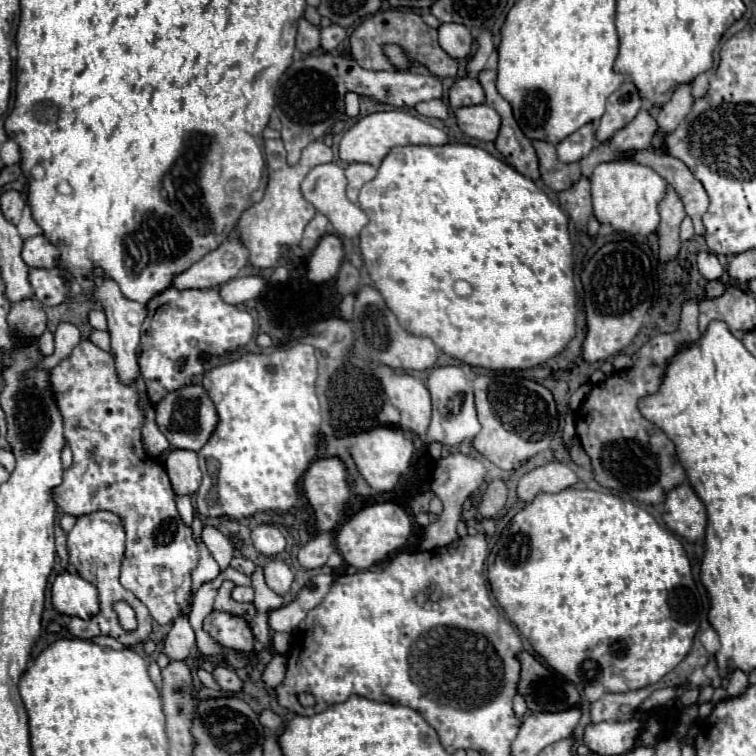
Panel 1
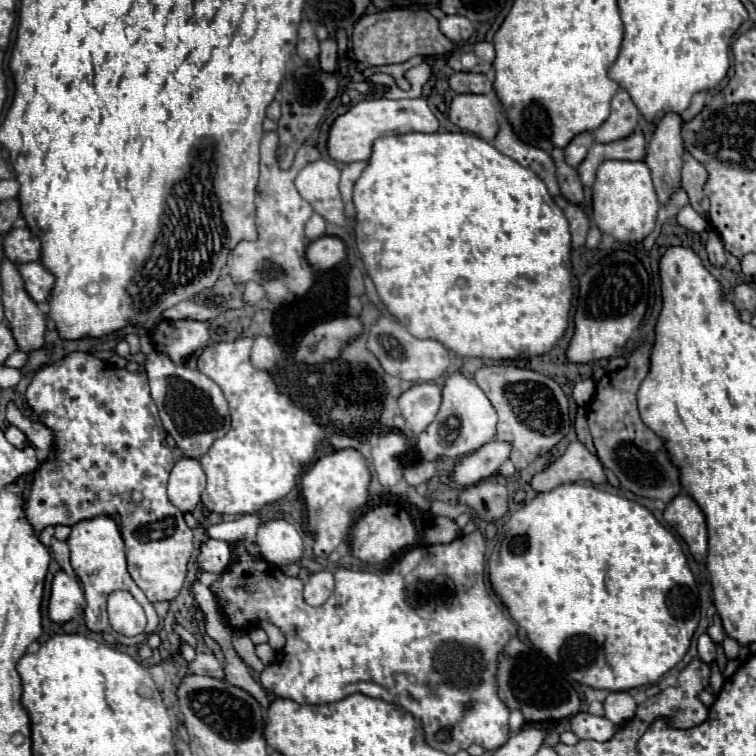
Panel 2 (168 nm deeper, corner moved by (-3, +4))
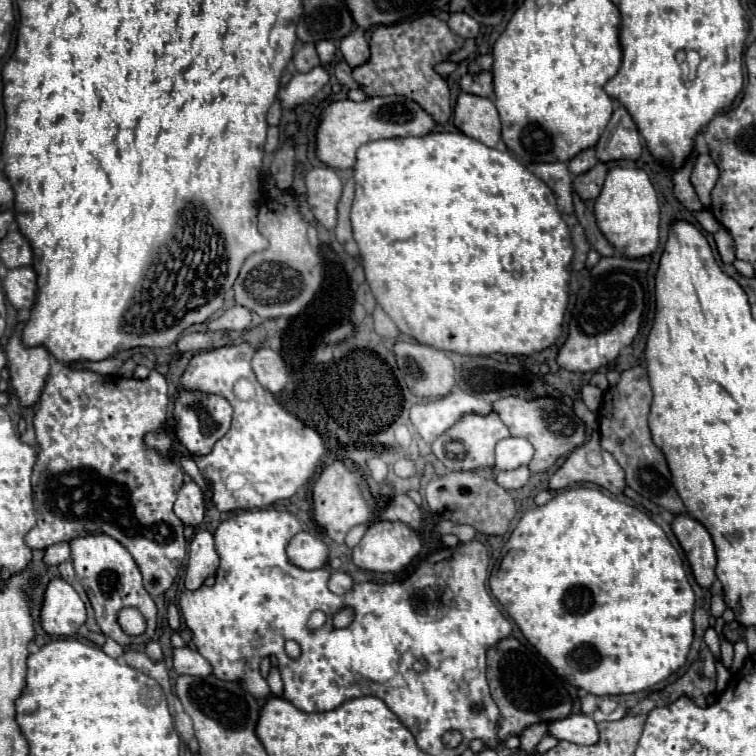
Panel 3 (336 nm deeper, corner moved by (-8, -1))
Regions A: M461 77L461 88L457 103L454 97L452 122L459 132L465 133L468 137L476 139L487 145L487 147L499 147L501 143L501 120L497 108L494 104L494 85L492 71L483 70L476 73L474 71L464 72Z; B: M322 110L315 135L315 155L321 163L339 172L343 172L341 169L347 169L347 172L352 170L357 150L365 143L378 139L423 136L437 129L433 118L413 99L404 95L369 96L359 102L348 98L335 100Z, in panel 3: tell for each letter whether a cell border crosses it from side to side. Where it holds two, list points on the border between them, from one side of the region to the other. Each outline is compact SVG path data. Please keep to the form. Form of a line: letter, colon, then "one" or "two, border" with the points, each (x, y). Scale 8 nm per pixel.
A: two, border (459, 91), (470, 92), (492, 99)
B: one

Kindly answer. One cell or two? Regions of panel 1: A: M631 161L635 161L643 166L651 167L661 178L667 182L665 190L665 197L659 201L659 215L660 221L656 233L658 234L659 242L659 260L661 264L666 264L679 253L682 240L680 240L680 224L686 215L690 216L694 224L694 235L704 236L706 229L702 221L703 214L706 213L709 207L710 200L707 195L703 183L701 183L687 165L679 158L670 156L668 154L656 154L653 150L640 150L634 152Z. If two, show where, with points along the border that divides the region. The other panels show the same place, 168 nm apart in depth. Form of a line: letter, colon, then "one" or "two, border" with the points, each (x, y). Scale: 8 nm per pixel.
A: two, border (667, 185), (680, 198), (686, 214)

